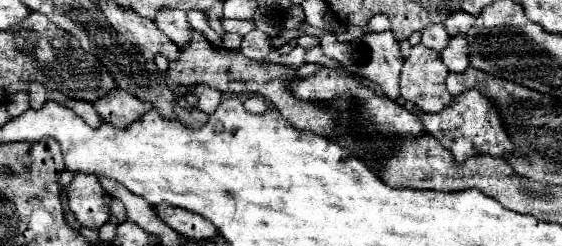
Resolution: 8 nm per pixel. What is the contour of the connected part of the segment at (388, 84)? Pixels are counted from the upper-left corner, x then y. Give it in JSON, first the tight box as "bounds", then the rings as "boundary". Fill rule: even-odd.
{"bounds":[319,31,403,99],"boundary":[[[323,31],[319,35],[321,39],[321,49],[327,57],[337,59],[341,67],[345,67],[351,73],[359,73],[361,77],[367,77],[371,81],[375,81],[389,99],[397,99],[399,97],[399,73],[403,67],[403,57],[399,51],[399,43],[395,39],[395,35],[391,31],[383,31],[383,33],[365,33],[355,41],[343,43],[339,41],[333,33]]]}

